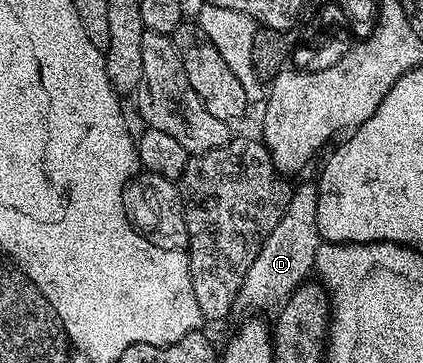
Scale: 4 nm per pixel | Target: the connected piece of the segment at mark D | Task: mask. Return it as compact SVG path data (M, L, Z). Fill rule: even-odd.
M300 184L292 192L292 197L283 205L280 221L270 238L258 250L254 266L250 266L248 276L242 282L242 290L236 299L236 308L264 308L271 300L279 301L296 291L313 275L316 255L321 246L318 230L318 190L316 184Z

